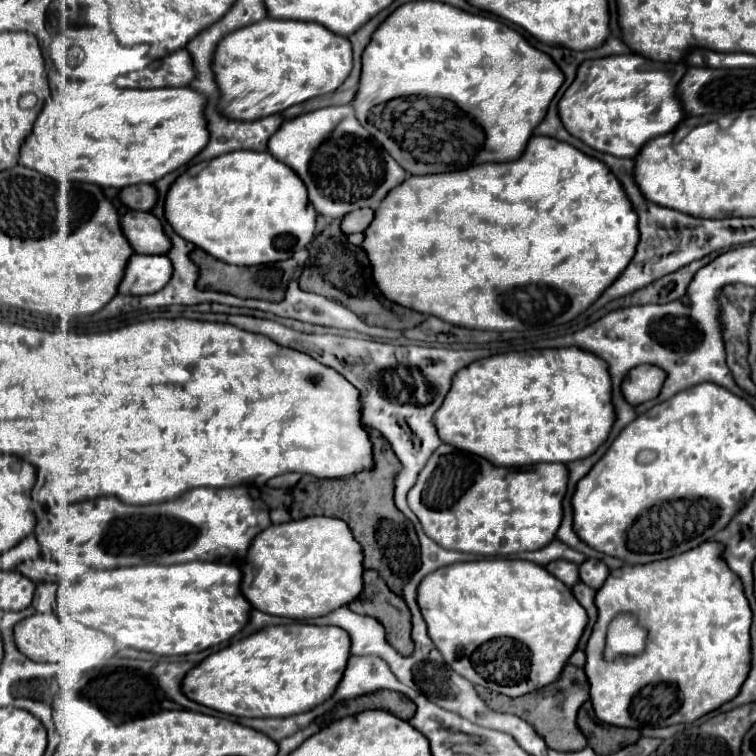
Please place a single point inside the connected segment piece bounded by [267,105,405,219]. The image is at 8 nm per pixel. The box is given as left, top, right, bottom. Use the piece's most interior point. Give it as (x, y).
(343, 170)

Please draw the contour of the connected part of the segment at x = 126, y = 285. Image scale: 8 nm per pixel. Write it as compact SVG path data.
M133 253L125 275L119 283L123 295L149 295L163 289L171 277L171 261L165 255L137 255Z

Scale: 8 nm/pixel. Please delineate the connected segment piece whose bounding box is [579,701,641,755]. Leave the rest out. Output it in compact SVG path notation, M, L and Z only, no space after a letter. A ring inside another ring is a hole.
M589 701L579 709L579 729L583 731L583 735L587 737L589 745L597 755L611 755L623 749L625 745L635 743L641 737L639 729L621 729L601 723L595 717Z

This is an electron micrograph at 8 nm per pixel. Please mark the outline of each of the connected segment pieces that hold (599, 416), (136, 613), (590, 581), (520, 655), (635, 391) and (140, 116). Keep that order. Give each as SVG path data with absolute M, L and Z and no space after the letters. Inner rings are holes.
M577 347L509 351L491 355L459 369L453 385L433 415L443 443L485 457L497 467L521 467L533 463L571 463L585 459L609 437L615 421L611 405L611 377L605 361Z
M191 561L185 565L139 565L139 567L129 567L129 569L109 569L109 571L89 571L85 575L81 575L79 579L75 579L75 583L71 586L59 583L57 587L57 601L55 601L55 613L59 619L75 619L87 627L93 627L105 635L109 635L111 639L115 639L121 645L139 649L139 651L147 651L147 653L155 653L155 655L185 655L185 653L195 653L195 651L203 651L207 647L219 645L223 641L229 641L237 631L241 631L241 627L247 623L249 619L249 601L243 597L241 589L241 571L239 567L233 567L231 564L204 561Z
M587 559L579 565L579 579L589 585L591 589L599 589L605 579L609 575L609 569L603 561L597 561L597 559Z
M479 559L445 565L421 579L421 585L417 587L417 605L427 623L429 637L445 663L473 685L487 687L507 697L521 697L553 683L563 671L567 657L575 651L587 625L585 609L577 605L571 589L561 585L561 581L547 573L545 567L521 559Z
M639 365L633 367L625 381L621 383L621 393L629 405L639 405L645 401L651 401L659 395L663 383L665 383L665 371L661 371L655 365Z
M93 87L91 93L83 89L65 89L65 91L53 91L49 101L45 101L37 121L33 123L33 129L29 137L23 141L19 149L19 165L29 167L39 171L45 177L51 177L53 181L79 181L79 183L95 183L101 187L127 187L127 185L137 185L137 183L155 183L163 175L175 171L177 167L185 165L191 161L209 141L209 131L207 131L207 121L203 115L205 107L205 97L199 95L195 89L189 87L177 87L177 89L115 89L115 87Z

